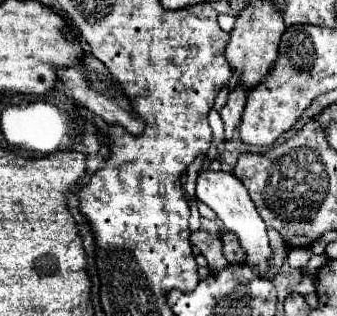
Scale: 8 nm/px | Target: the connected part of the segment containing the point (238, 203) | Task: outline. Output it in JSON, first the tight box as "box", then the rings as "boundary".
{"box":[196,170,272,276],"boundary":[[[200,170],[198,172],[198,180],[196,180],[196,198],[200,202],[204,202],[206,206],[210,206],[218,218],[222,220],[222,224],[234,232],[248,256],[248,262],[262,272],[264,276],[268,274],[268,258],[272,256],[272,248],[268,244],[268,234],[266,234],[266,226],[264,220],[260,218],[260,214],[256,212],[254,202],[250,200],[244,184],[232,174],[232,172],[222,172],[222,170]]]}

